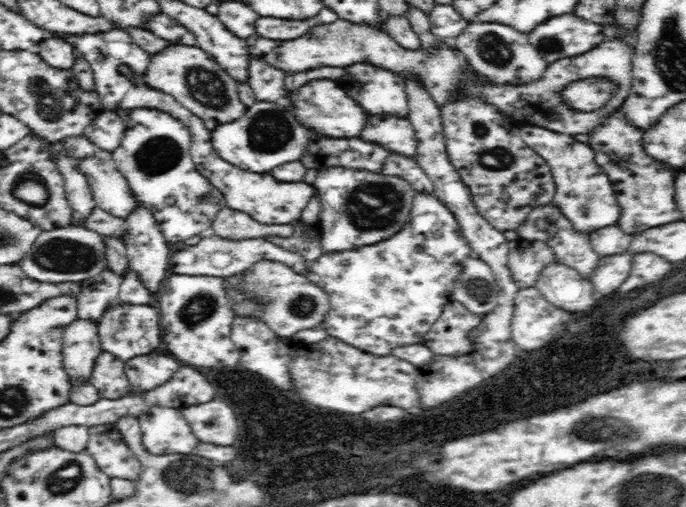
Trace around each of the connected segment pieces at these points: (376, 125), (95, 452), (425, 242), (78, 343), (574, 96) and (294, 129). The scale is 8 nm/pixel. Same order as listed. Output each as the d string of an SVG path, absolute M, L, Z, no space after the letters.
M369 115L364 126L364 130L358 136L365 142L374 142L376 145L392 151L392 153L404 154L412 159L415 159L417 151L416 133L408 116L406 117L392 117Z
M115 425L92 426L88 430L89 438L86 452L96 461L100 470L110 478L136 481L141 470L140 461L134 455L134 451L124 442L122 433Z
M417 193L412 202L410 221L392 238L359 249L323 253L318 260L307 262L306 271L320 278L316 284L328 293L330 299L331 309L321 325L330 336L376 356L386 356L398 346L420 344L432 324L440 318L456 277L471 251L472 247L460 233L458 221L451 210L436 195Z
M78 318L64 330L62 343L64 370L69 382L89 382L101 348L98 327L92 320Z
M590 77L572 82L562 89L562 102L580 112L592 112L602 108L618 90L618 85L608 77Z
M257 101L247 108L244 116L234 122L216 126L210 132L216 154L226 162L252 173L269 173L286 162L300 161L312 141L308 130L296 119L290 106L269 101Z

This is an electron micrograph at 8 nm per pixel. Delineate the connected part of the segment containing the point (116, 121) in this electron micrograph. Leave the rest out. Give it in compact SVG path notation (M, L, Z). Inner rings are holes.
M103 111L98 114L92 124L88 124L82 132L83 137L90 140L102 150L112 152L119 148L124 139L126 123L118 117L116 111Z

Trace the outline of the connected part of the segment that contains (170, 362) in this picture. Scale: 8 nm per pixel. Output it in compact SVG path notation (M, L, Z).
M156 352L130 358L128 361L124 371L128 375L131 393L141 393L162 386L182 367L180 360Z

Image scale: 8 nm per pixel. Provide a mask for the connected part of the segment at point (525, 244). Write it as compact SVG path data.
M519 240L511 246L508 266L520 289L534 287L544 266L559 262L550 246L542 241Z

